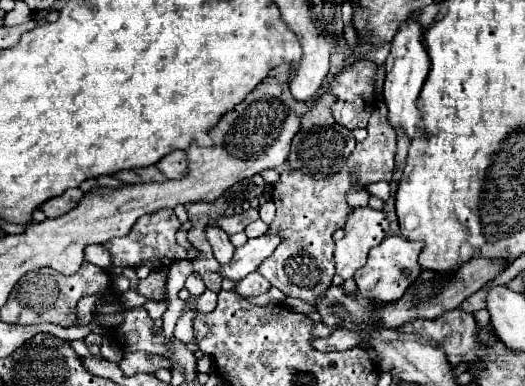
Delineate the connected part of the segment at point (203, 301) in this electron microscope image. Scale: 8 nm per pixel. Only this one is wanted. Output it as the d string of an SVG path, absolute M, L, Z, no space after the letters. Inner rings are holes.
M205 290L205 294L199 296L197 302L195 302L195 306L197 306L201 312L211 312L211 310L215 308L215 304L217 304L217 294L211 292L211 290Z

